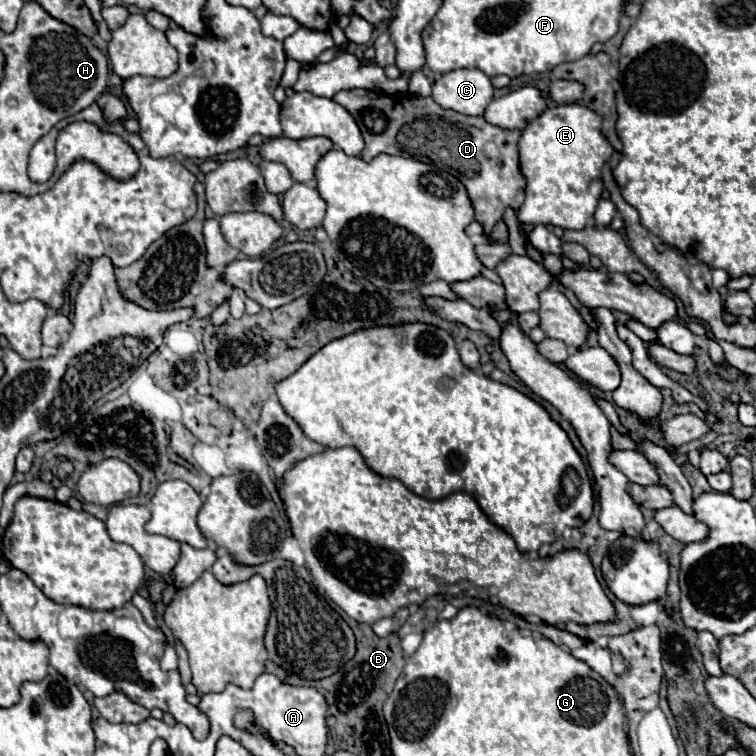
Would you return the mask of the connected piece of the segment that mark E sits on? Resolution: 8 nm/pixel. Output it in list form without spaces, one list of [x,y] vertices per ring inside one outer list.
[[[585,104],[547,108],[519,138],[521,172],[527,178],[525,202],[517,214],[521,224],[553,224],[569,230],[585,228],[597,210],[603,192],[601,168],[613,154],[613,146],[601,132],[603,118]]]

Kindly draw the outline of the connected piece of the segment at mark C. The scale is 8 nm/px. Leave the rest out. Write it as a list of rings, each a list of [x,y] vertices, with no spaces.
[[[461,68],[443,74],[433,84],[433,100],[441,108],[449,108],[467,116],[483,116],[493,100],[495,86],[491,78],[475,68]]]

